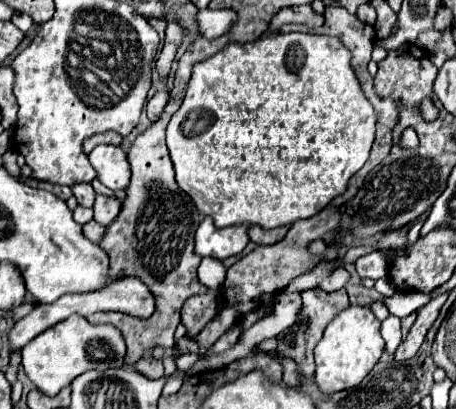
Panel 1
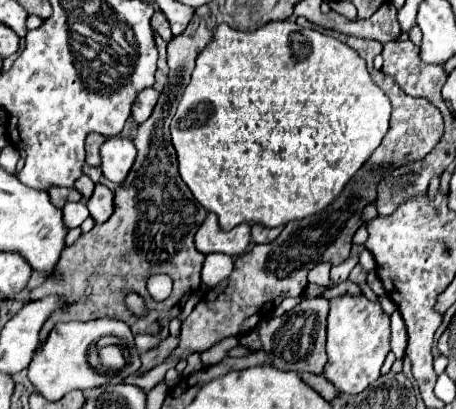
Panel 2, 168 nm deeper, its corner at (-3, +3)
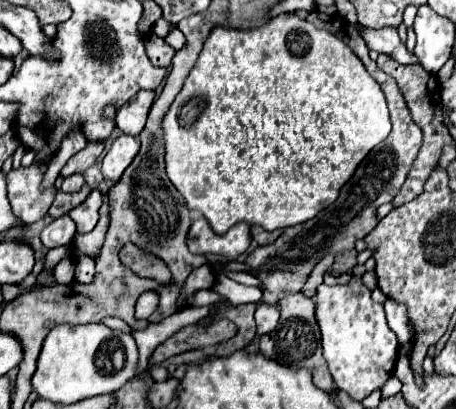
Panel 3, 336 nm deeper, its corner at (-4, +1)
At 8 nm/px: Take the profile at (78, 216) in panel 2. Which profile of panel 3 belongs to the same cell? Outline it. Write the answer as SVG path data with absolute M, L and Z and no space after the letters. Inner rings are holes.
M61 216L47 224L41 232L41 242L45 248L67 246L75 238L75 222L69 216Z

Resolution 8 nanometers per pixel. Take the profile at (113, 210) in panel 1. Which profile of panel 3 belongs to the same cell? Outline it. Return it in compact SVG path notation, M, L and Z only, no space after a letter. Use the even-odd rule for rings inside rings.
M91 190L89 198L79 206L79 208L73 208L69 212L71 220L75 222L77 226L77 234L87 234L95 228L97 220L99 220L99 208L103 204L103 196L99 190Z

